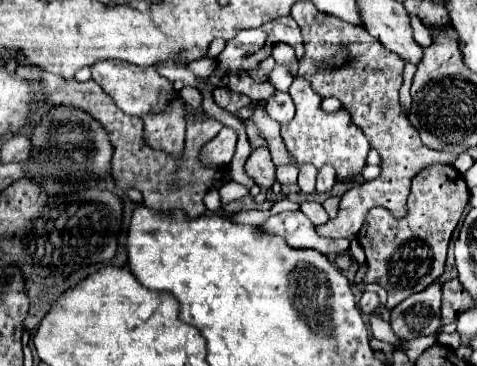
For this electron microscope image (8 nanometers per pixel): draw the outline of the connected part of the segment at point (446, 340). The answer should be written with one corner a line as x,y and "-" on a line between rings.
441,332
441,334
437,336
437,340
439,340
439,344
449,346
451,350
457,350
459,344
461,344
461,336
459,336
459,332
453,332
453,334
445,334
445,332

